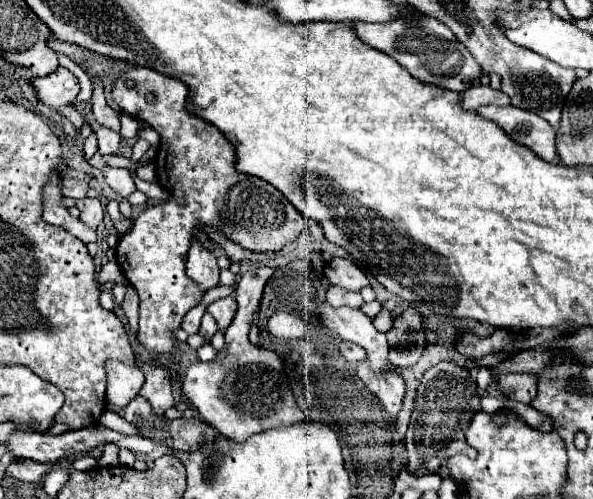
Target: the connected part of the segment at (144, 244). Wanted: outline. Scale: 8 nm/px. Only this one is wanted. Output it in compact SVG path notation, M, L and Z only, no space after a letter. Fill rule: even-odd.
M132 67L126 73L122 73L120 79L116 81L116 87L112 89L112 97L128 115L144 121L146 125L156 129L160 135L160 147L158 147L154 165L156 165L156 171L160 171L158 173L160 185L166 187L166 191L170 193L170 199L162 205L144 209L134 219L134 225L120 237L120 241L116 245L116 259L126 275L126 279L138 291L138 297L140 297L138 341L142 343L142 347L146 351L152 351L156 355L158 353L172 353L178 343L174 333L178 331L182 317L192 307L196 307L204 297L204 291L200 289L200 285L194 283L184 271L186 253L188 253L188 247L194 237L194 227L200 223L212 225L216 231L224 233L228 239L240 243L244 249L250 249L250 251L280 251L286 243L292 243L294 239L298 239L298 235L306 227L306 219L276 187L272 187L270 183L266 183L258 177L248 177L248 175L236 171L234 147L212 123L206 123L204 119L192 115L186 109L188 87L180 79L168 77L168 75L158 73L150 67ZM124 79L134 79L136 87L132 87L132 89L126 87ZM146 91L152 91L156 95L154 103L146 101Z

